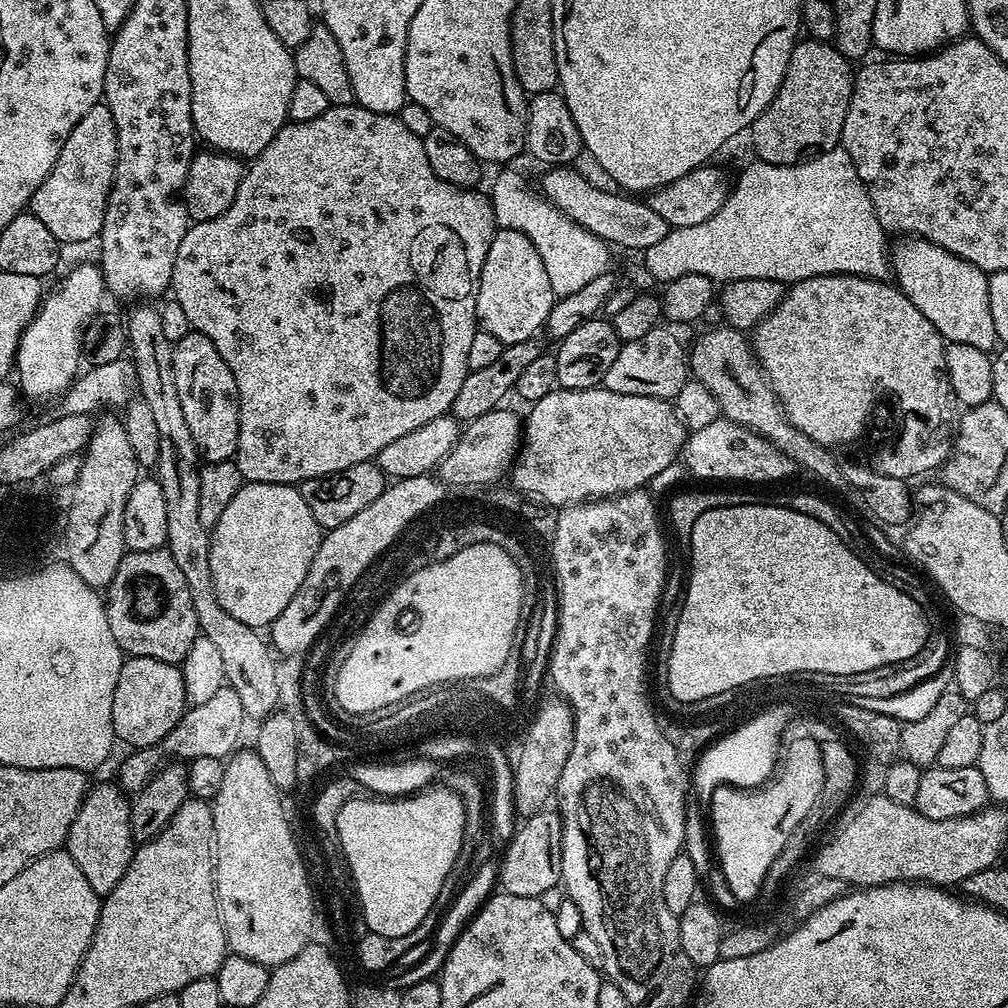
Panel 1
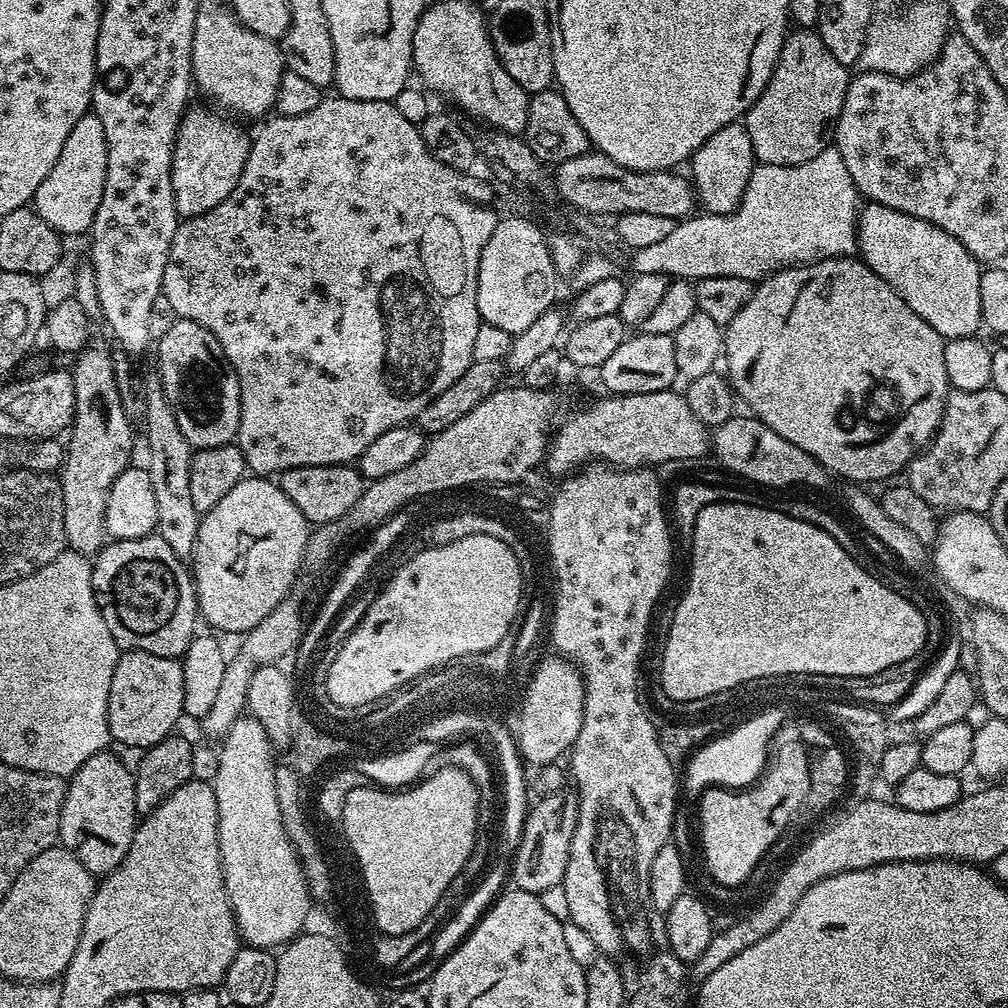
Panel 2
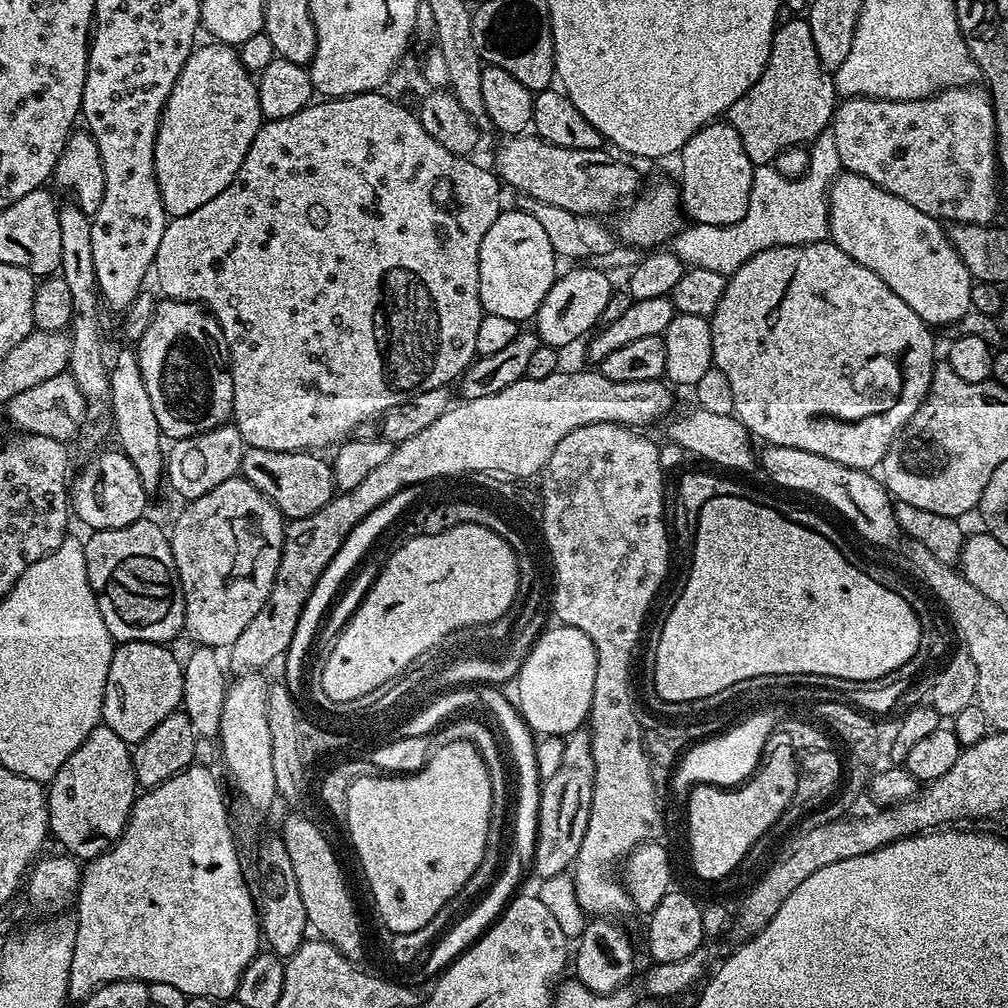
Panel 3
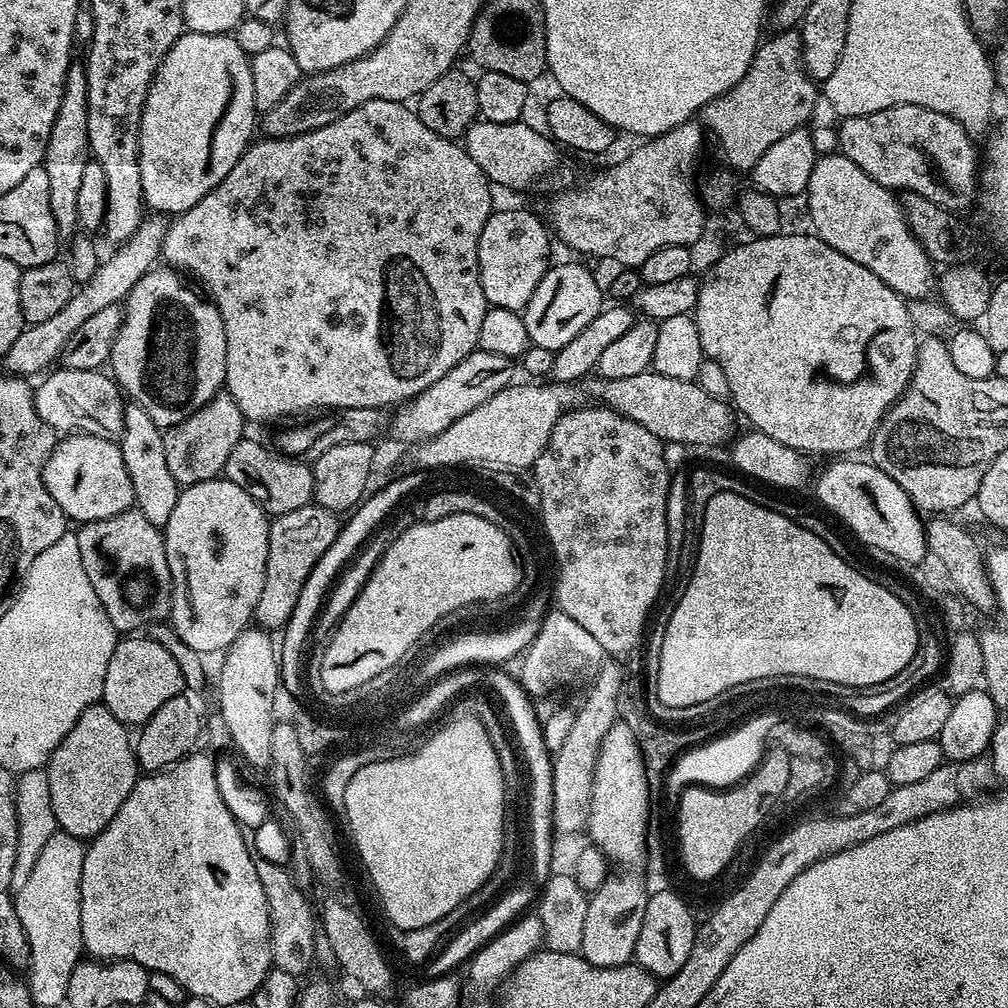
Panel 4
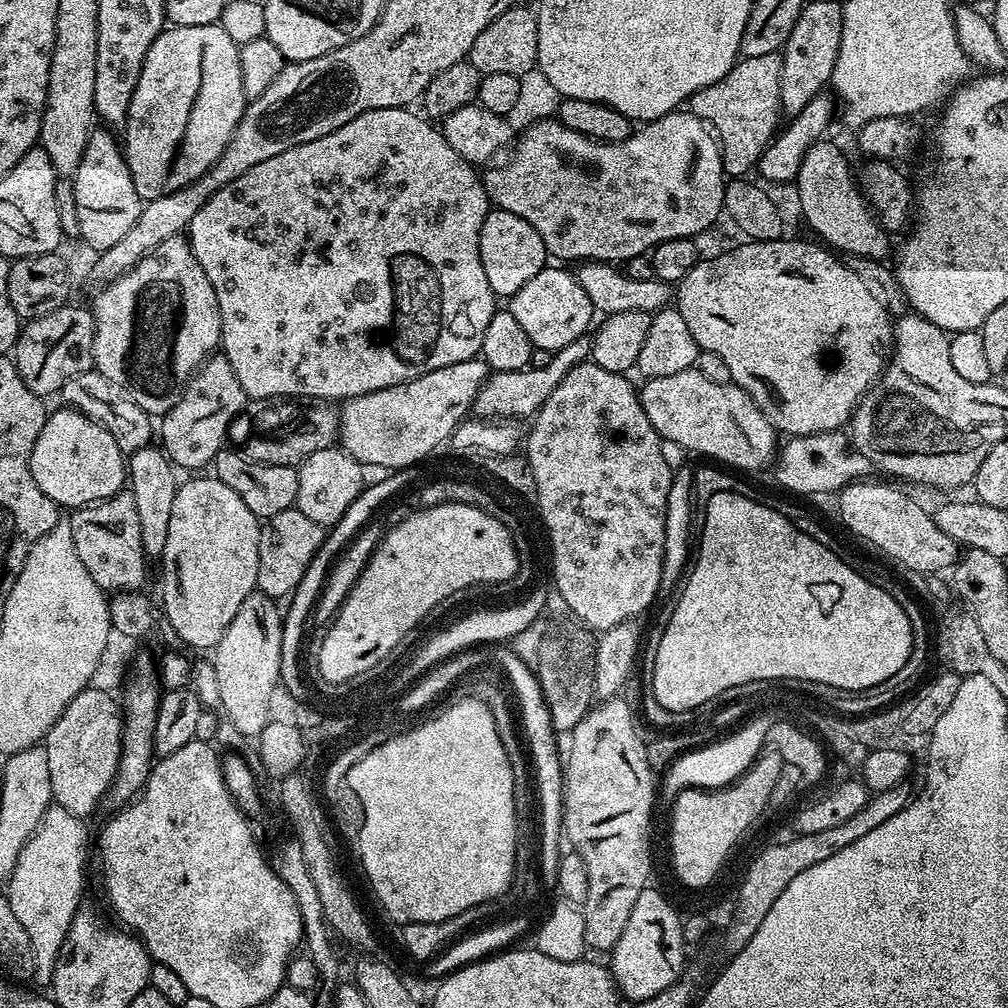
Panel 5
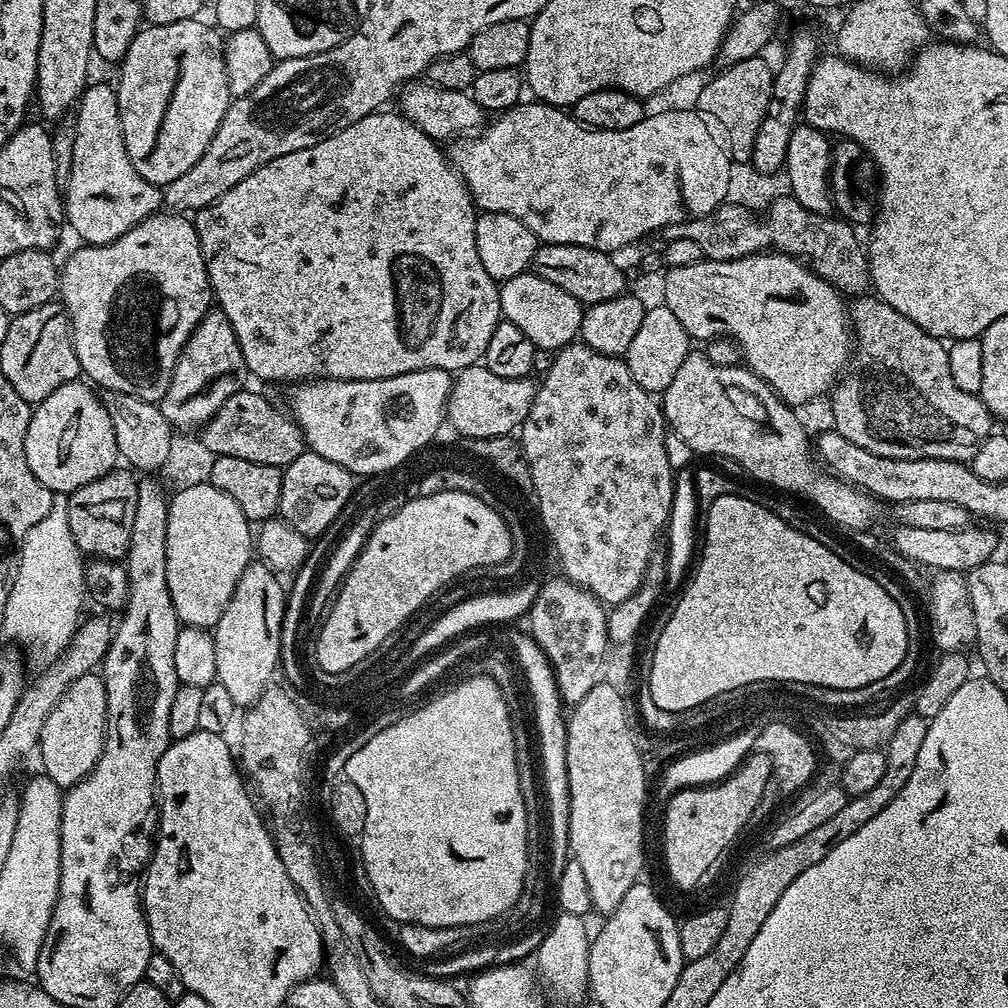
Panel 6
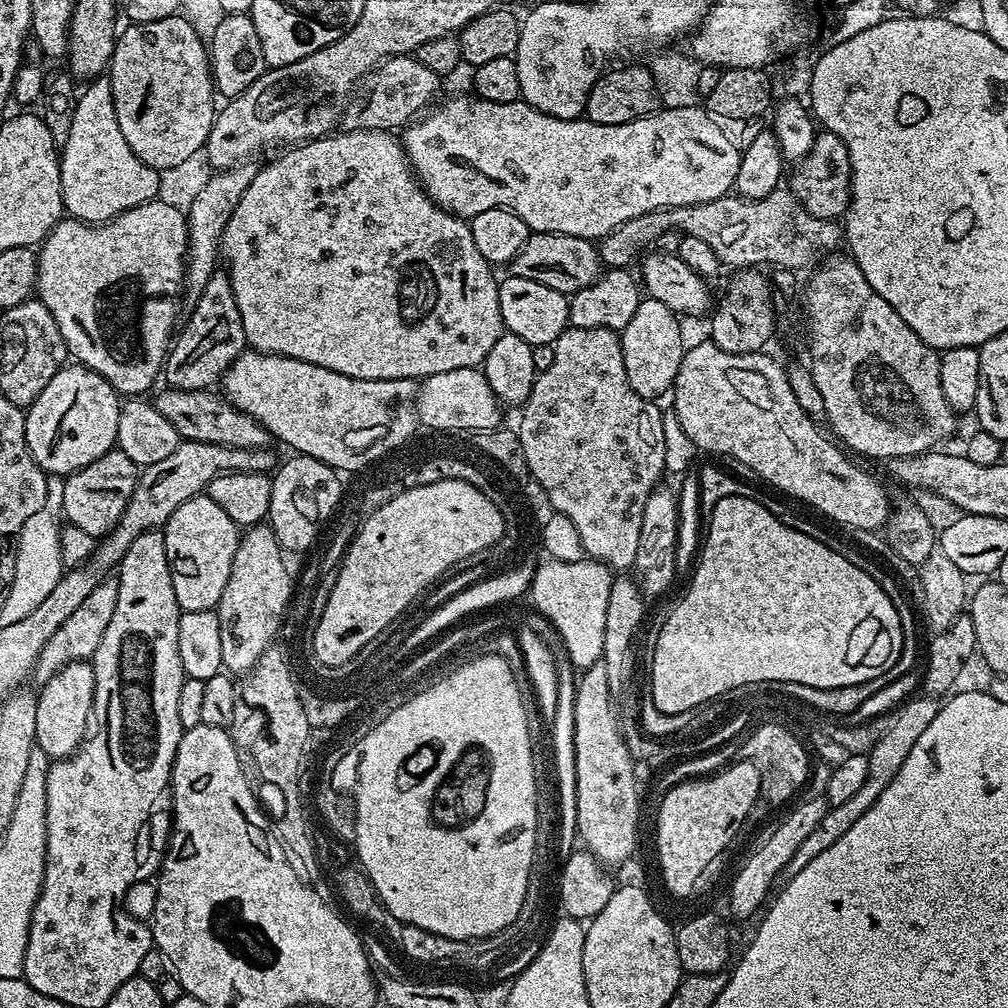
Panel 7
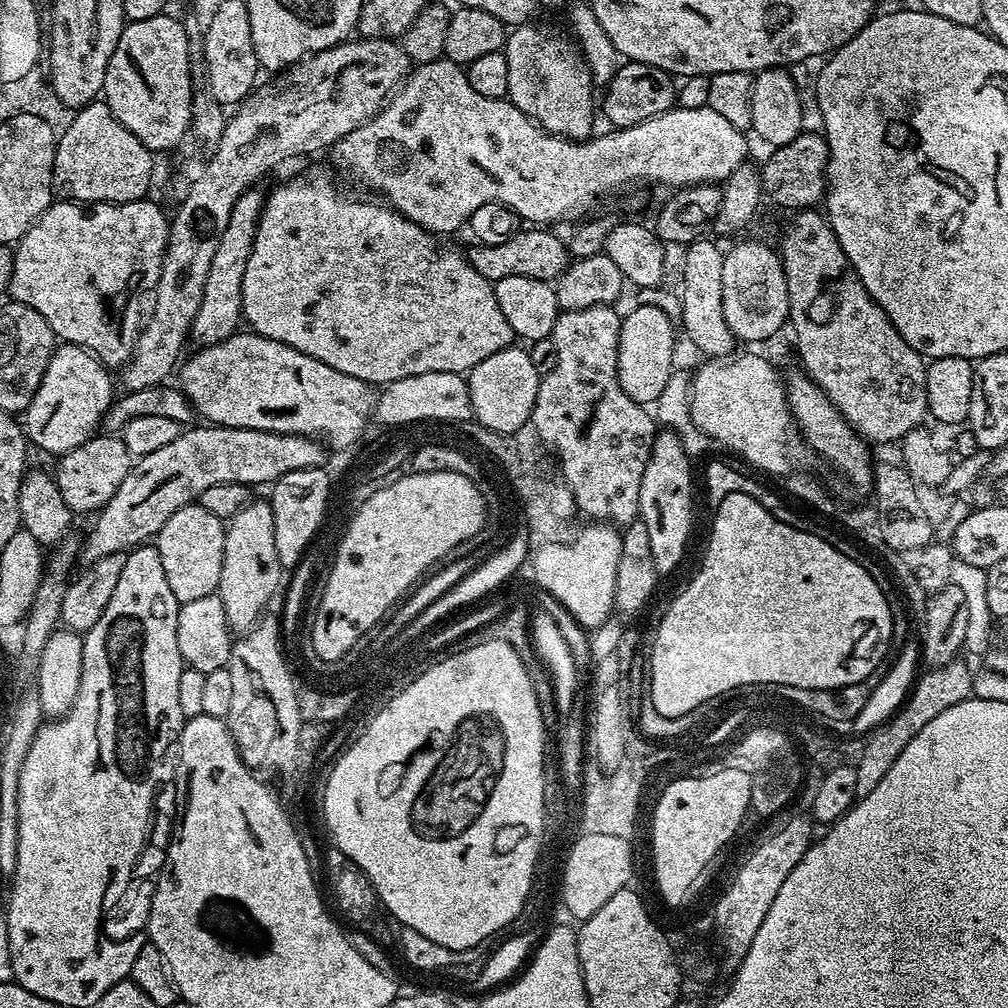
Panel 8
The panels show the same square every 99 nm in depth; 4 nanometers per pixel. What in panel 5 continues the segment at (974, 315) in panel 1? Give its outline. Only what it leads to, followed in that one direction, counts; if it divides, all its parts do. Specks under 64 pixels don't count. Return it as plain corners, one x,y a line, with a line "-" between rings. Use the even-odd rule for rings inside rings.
820,138
803,149
794,183
802,202
803,223
817,232
829,249
852,258
864,257
883,261
888,252
889,233
880,227
871,208
864,202
854,179
854,168
848,165
844,152
828,138

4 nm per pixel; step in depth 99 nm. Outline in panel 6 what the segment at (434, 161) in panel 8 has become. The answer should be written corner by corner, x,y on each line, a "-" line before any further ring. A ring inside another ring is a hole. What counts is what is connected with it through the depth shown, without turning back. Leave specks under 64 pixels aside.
521,102
516,107
489,119
475,134
469,135
467,138
453,139
450,144
452,149
449,147
446,155
451,160
453,168
464,179
468,193
472,195
472,203
476,205
480,212
510,214
514,218
518,218
518,222
522,222
535,234
537,241
546,244
590,246
590,250
616,254
619,248
624,248
627,244
632,244
635,240
650,235
651,232
656,234
672,223
684,223
690,219
702,218
703,215
710,214
727,201
727,187
733,161
730,159
723,143
714,135
709,121
699,111
675,109
664,114
645,115
642,122
638,122
634,126
626,126
626,130
598,130
578,123
563,108
556,108
553,104
531,103

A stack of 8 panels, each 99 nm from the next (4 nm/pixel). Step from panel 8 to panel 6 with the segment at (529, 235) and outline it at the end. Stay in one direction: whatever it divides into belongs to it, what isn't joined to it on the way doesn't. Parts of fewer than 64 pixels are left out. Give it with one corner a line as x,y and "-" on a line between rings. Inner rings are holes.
541,243
532,259
531,271
587,306
625,295
624,272
612,260
615,259
609,253
590,250
590,246

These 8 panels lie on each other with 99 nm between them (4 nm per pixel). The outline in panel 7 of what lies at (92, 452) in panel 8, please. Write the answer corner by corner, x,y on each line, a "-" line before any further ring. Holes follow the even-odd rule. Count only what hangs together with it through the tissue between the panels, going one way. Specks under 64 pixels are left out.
119,450
102,454
102,458
90,462
90,466
82,466
82,470
71,472
60,488
63,519
78,530
86,530
86,534
93,538
107,536
122,518
134,494
137,475
137,464
130,462
130,458
126,458
126,454

